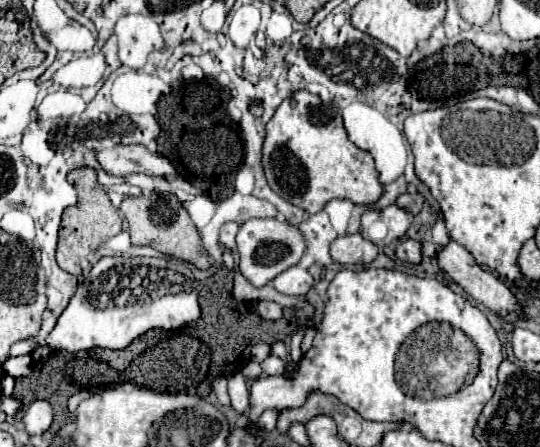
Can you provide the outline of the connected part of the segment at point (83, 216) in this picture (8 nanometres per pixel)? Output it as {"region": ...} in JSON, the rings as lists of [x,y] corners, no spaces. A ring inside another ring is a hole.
{"region":[[[78,168],[68,174],[68,182],[78,192],[78,204],[70,206],[62,214],[62,226],[60,226],[60,238],[58,238],[58,252],[56,262],[62,270],[70,274],[80,274],[80,262],[98,246],[102,246],[110,236],[116,236],[122,230],[120,212],[112,206],[108,194],[102,190],[102,186],[96,180],[94,168]]]}

